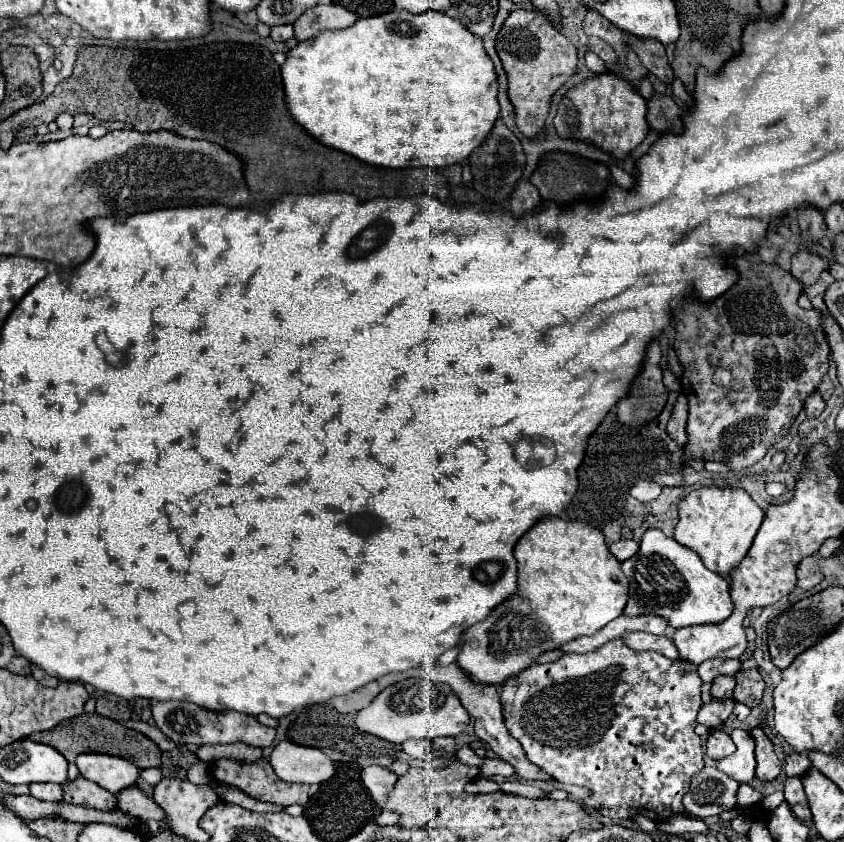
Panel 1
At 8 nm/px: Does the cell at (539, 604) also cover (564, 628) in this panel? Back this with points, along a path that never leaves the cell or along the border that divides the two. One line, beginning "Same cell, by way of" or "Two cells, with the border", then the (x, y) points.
Same cell, by way of (542, 612)

